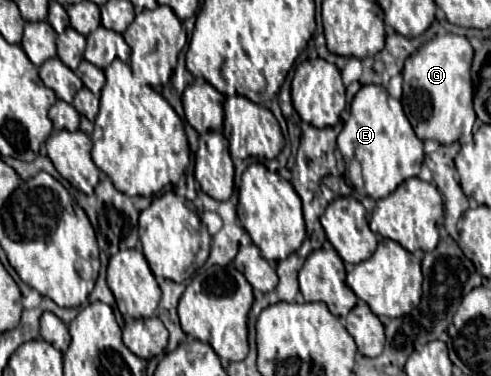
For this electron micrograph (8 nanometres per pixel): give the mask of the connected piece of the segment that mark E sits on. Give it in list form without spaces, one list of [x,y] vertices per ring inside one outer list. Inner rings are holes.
[[[366,84],[358,90],[350,104],[350,116],[338,136],[338,150],[342,152],[346,166],[350,166],[352,160],[360,162],[366,196],[380,200],[404,180],[418,176],[424,160],[422,148],[424,144],[416,138],[406,120],[400,100],[388,96],[388,92],[378,84]]]

